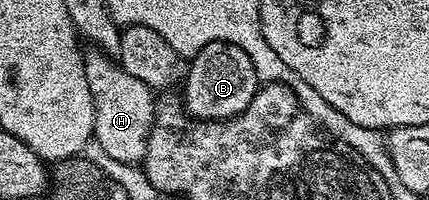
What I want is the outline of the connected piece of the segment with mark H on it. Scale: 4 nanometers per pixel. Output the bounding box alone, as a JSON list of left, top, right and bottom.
[84,48,155,162]

